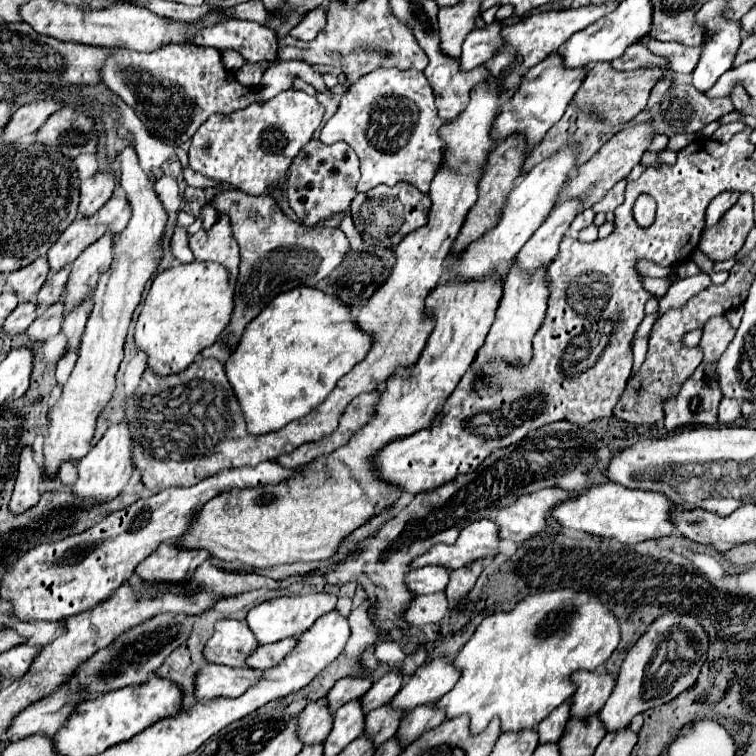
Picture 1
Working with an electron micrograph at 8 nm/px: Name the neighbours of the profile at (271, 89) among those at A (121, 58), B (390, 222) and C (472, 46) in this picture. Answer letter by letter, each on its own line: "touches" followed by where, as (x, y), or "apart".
A: touches (259, 94)
B: apart
C: apart

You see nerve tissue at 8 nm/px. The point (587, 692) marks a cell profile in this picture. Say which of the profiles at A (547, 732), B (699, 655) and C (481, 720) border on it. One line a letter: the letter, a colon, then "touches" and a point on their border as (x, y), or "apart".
A: touches (570, 707)
B: touches (610, 693)
C: touches (579, 670)

